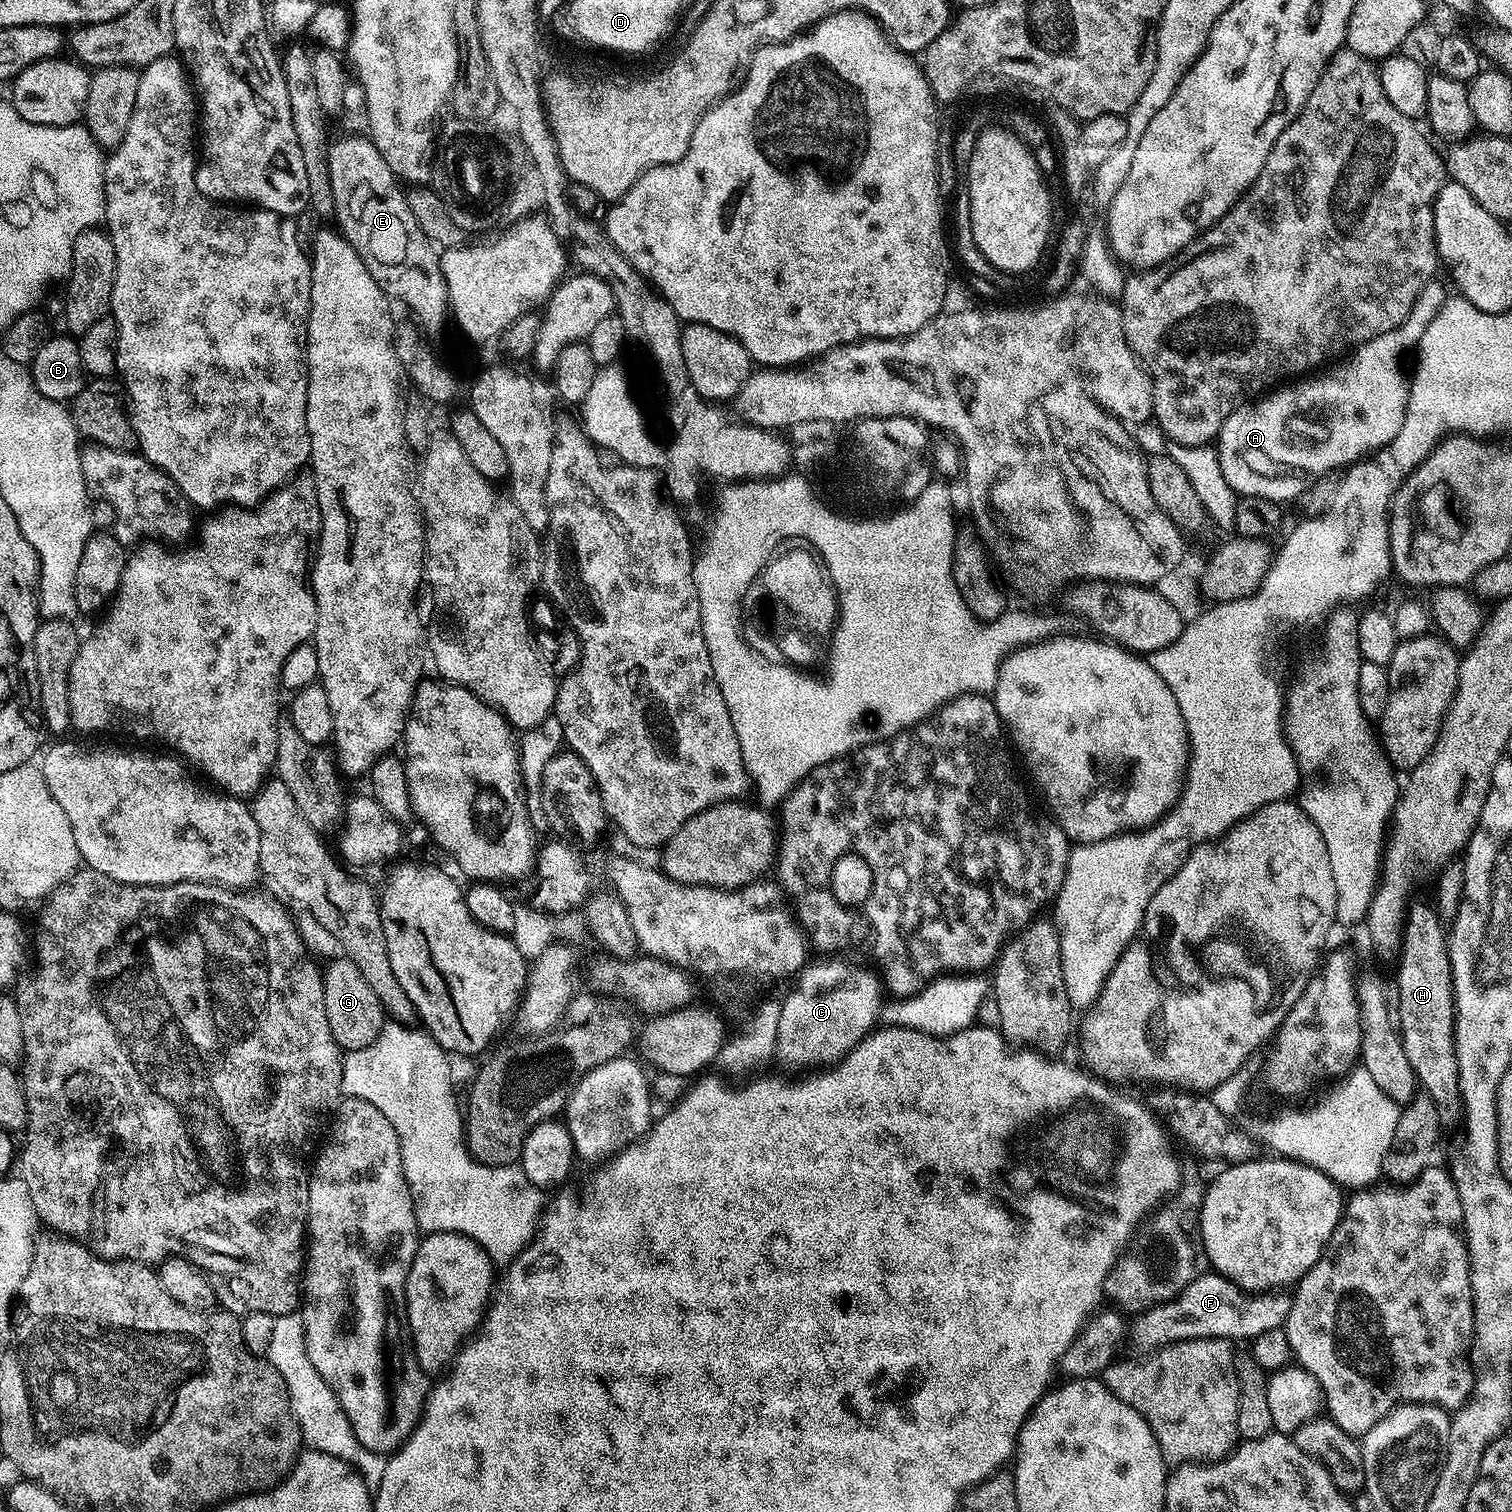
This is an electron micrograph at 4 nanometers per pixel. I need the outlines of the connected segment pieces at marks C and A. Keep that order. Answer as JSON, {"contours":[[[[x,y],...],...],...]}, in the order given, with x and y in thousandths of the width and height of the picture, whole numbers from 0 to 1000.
{"contours":[[[[557,634],[545,634],[548,635],[544,636],[543,638],[535,637],[534,640],[526,646],[525,650],[526,650],[526,654],[525,654],[520,660],[518,659],[518,661],[517,662],[517,665],[513,683],[512,700],[514,703],[516,702],[519,705],[522,706],[537,706],[534,708],[545,708],[550,704],[555,704],[562,696],[566,694],[572,685],[575,685],[575,683],[580,679],[581,675],[579,675],[579,674],[581,674],[581,672],[583,672],[583,668],[582,671],[582,656],[583,657],[583,651],[581,646],[577,642],[573,642],[574,643],[573,643],[570,640],[565,640],[563,638],[557,636],[558,635]]],[[[952,184],[944,185],[943,189],[940,189],[930,213],[899,228],[888,239],[890,241],[887,243],[858,251],[817,270],[813,276],[808,279],[806,289],[807,308],[808,313],[811,313],[811,319],[813,319],[813,321],[820,328],[834,328],[845,332],[856,331],[865,322],[866,316],[883,313],[883,310],[891,310],[918,294],[926,286],[930,276],[933,251],[930,246],[929,249],[929,235],[938,231],[940,221],[943,221],[943,216],[948,213],[951,205],[958,198],[959,193],[955,191]]]]}

